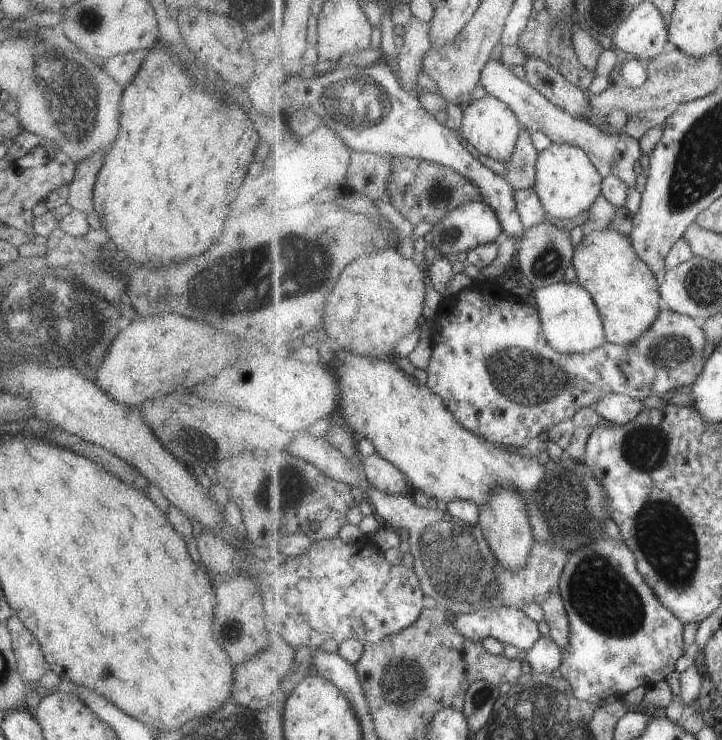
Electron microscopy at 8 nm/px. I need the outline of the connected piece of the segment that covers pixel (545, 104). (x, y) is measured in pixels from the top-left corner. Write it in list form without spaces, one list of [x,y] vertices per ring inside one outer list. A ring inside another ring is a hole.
[[[491,59],[483,67],[480,84],[485,88],[487,94],[499,98],[514,109],[519,122],[525,128],[530,129],[531,132],[540,131],[549,137],[553,143],[569,143],[582,147],[604,177],[617,175],[629,186],[635,187],[635,184],[637,184],[637,172],[635,172],[633,164],[641,158],[642,148],[639,139],[635,139],[626,133],[608,135],[599,126],[569,114],[566,110],[553,104],[526,80],[521,80],[511,67],[499,61]]]

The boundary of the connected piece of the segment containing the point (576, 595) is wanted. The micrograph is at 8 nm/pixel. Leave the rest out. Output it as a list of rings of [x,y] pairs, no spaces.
[[[605,534],[596,541],[585,543],[582,547],[575,549],[570,555],[570,559],[567,561],[566,568],[563,571],[559,592],[562,596],[565,608],[567,609],[571,627],[570,643],[563,649],[564,663],[561,664],[559,671],[563,674],[565,679],[572,684],[577,699],[597,705],[599,702],[611,698],[611,696],[617,698],[623,697],[624,694],[631,692],[633,688],[639,688],[639,686],[644,686],[645,688],[653,687],[654,684],[662,683],[667,680],[669,674],[673,674],[673,671],[676,670],[677,659],[685,652],[684,632],[686,631],[686,626],[655,594],[655,591],[651,588],[651,585],[639,570],[635,553],[627,546],[624,540],[611,538],[611,536]]]

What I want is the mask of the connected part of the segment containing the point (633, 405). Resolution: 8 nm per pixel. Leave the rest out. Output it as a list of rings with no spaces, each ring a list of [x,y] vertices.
[[[618,394],[605,395],[593,407],[604,416],[606,423],[617,425],[627,424],[647,410],[642,401]]]

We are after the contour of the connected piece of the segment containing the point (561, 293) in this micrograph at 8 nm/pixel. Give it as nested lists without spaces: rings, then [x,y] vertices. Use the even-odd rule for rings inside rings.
[[[575,278],[570,283],[555,283],[533,290],[545,336],[556,351],[562,353],[588,353],[599,348],[606,340],[604,324],[593,300],[593,295]]]

